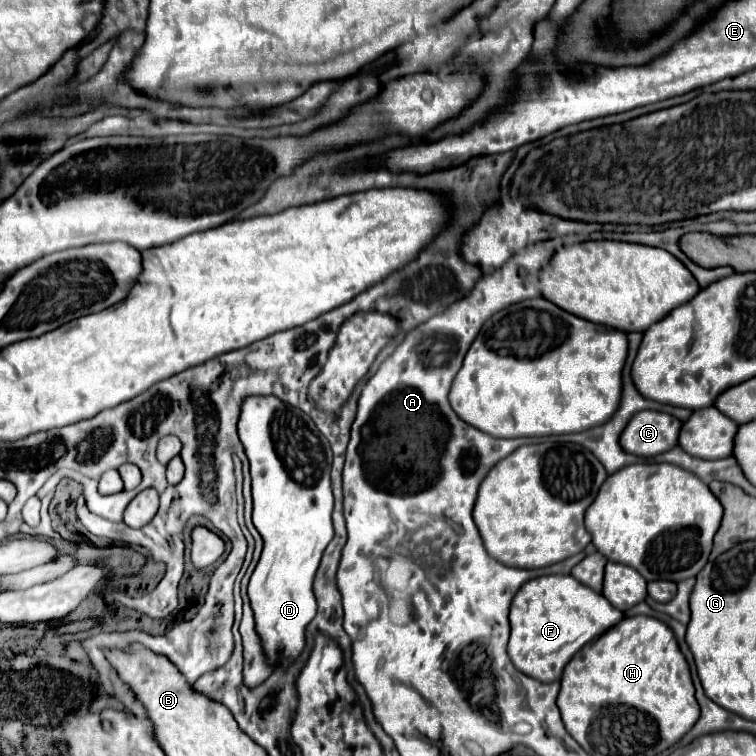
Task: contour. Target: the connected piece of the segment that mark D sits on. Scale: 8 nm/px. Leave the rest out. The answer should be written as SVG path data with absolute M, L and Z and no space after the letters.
M274 395L248 397L242 403L238 435L250 459L252 473L252 497L254 513L252 521L264 539L260 561L248 583L248 597L256 619L256 633L262 641L262 651L268 665L288 669L302 653L306 643L306 625L316 615L316 597L312 591L314 573L320 565L322 551L334 537L332 529L332 489L330 489L330 465L332 451L328 439L316 429L314 421L296 407L284 405Z

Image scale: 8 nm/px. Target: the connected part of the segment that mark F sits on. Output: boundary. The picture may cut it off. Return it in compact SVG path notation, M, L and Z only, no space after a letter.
M546 575L530 579L520 587L516 597L512 599L510 607L510 643L508 643L508 655L518 671L522 671L528 677L534 677L538 681L550 683L558 681L562 675L562 669L566 663L592 639L602 635L606 629L616 625L624 617L622 611L618 611L604 595L588 589L586 585L580 585L572 575Z

